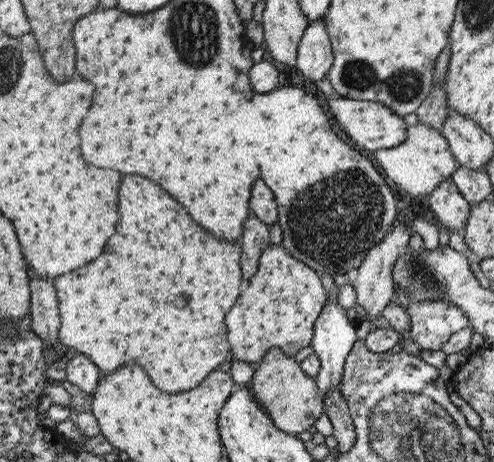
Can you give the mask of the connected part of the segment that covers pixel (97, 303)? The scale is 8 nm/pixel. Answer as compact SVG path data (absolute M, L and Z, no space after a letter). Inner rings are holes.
M123 177L115 233L101 255L75 271L58 275L53 283L60 319L58 340L75 353L89 357L101 375L135 361L159 391L175 395L199 385L203 377L229 358L224 317L239 295L239 247L217 241L211 233L197 227L169 193L145 177Z

